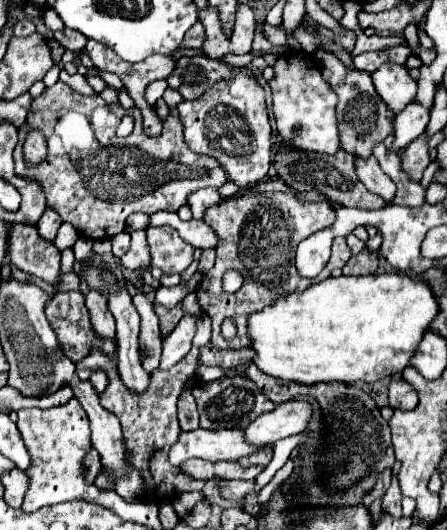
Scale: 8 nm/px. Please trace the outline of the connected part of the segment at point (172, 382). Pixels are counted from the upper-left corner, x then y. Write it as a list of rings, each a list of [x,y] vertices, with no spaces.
[[[192,348],[170,370],[160,368],[154,370],[150,374],[150,388],[144,396],[136,396],[134,392],[128,392],[128,388],[124,388],[124,382],[118,376],[116,362],[108,360],[108,356],[104,356],[102,352],[92,350],[90,356],[86,356],[84,360],[80,360],[76,364],[76,374],[80,380],[88,380],[96,368],[104,368],[108,372],[110,384],[108,384],[106,392],[100,394],[100,404],[102,404],[102,408],[106,408],[108,412],[118,416],[118,420],[122,424],[122,432],[124,432],[126,450],[131,453],[130,463],[140,471],[144,480],[144,496],[148,497],[148,500],[156,502],[158,506],[172,504],[174,496],[178,496],[182,492],[190,492],[190,490],[202,490],[206,484],[204,480],[196,480],[196,478],[184,474],[178,466],[172,466],[168,462],[170,444],[174,444],[176,436],[180,434],[180,424],[176,418],[176,400],[178,400],[180,392],[184,390],[184,380],[192,378],[196,372],[196,352],[198,352],[198,348]]]

